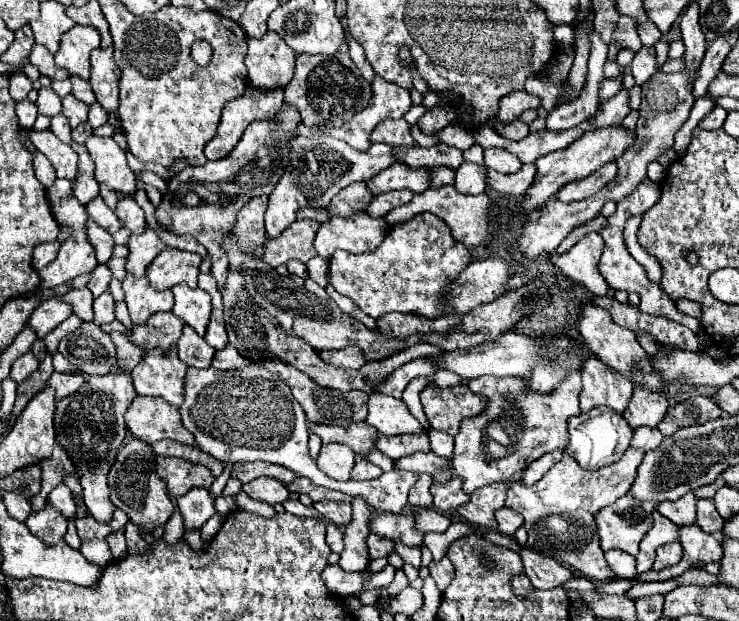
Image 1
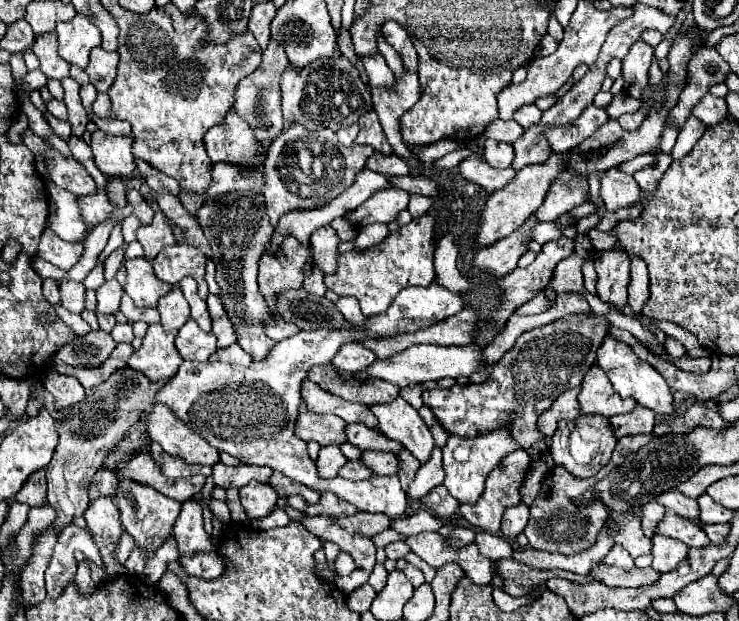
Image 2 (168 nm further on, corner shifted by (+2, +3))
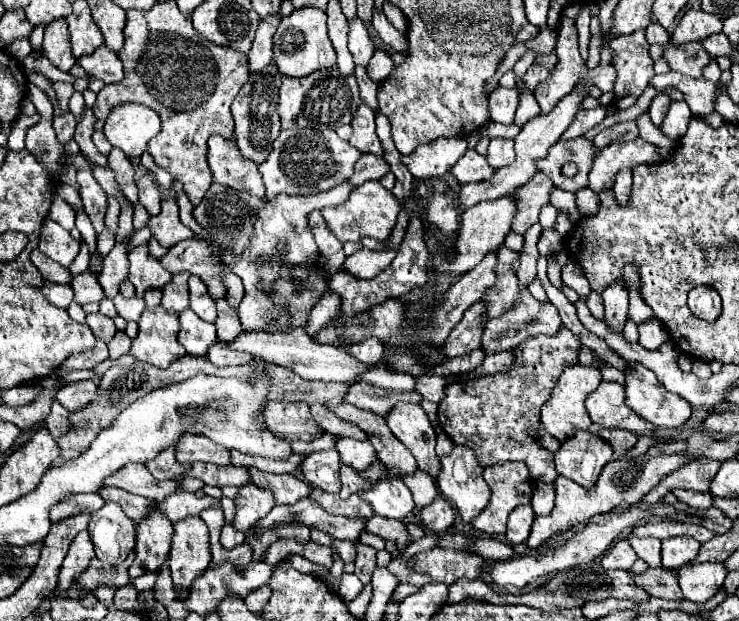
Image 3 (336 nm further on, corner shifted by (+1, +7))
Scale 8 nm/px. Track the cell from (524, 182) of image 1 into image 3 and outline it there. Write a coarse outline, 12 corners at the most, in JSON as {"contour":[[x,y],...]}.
{"contour":[[473,149],[453,165],[459,183],[491,179],[493,169]]}

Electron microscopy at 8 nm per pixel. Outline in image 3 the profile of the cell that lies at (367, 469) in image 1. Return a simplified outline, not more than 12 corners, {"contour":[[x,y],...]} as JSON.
{"contour":[[341,465],[341,499],[371,489],[355,469]]}

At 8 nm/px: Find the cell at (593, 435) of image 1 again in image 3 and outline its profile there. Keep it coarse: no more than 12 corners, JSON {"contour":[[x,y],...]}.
{"contour":[[589,431],[561,443],[557,473],[589,489],[613,459]]}

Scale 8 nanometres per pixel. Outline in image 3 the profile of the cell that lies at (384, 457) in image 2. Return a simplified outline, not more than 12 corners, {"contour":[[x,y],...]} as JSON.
{"contour":[[339,437],[335,449],[355,471],[375,461],[369,441]]}

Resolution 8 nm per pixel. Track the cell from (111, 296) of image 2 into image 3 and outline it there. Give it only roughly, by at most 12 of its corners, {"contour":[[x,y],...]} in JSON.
{"contour":[[131,237],[115,239],[103,259],[99,283],[107,299],[127,279]]}

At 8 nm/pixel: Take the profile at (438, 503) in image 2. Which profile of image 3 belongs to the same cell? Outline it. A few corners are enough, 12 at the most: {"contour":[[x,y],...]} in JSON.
{"contour":[[437,497],[421,511],[425,529],[443,535],[453,523],[453,509]]}

